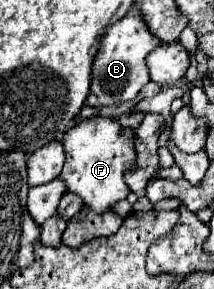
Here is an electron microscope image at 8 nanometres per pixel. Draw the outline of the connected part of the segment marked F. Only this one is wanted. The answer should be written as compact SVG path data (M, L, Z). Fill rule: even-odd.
M90 118L70 128L64 136L66 162L58 176L64 182L66 192L80 196L82 204L96 214L102 214L118 200L124 200L130 194L124 174L136 164L134 140L134 130L122 128L114 118Z

